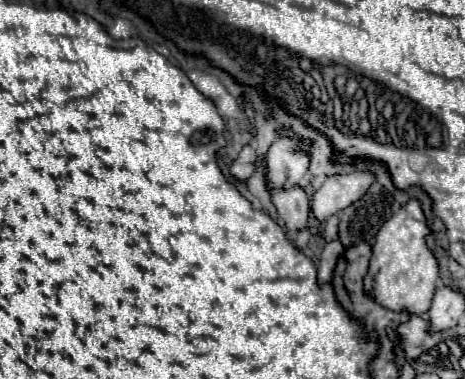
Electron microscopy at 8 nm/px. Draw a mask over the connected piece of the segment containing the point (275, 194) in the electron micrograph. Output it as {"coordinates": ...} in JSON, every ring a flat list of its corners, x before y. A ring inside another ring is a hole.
{"coordinates":[[293,185,289,189,271,189,269,195,287,231,297,231,307,225,309,195,299,185]]}

